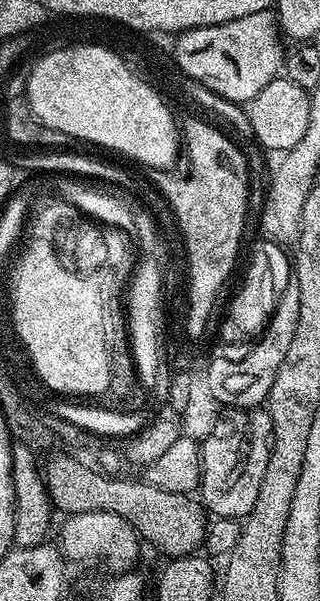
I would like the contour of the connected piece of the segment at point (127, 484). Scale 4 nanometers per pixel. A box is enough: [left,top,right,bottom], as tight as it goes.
[43,454,207,558]

